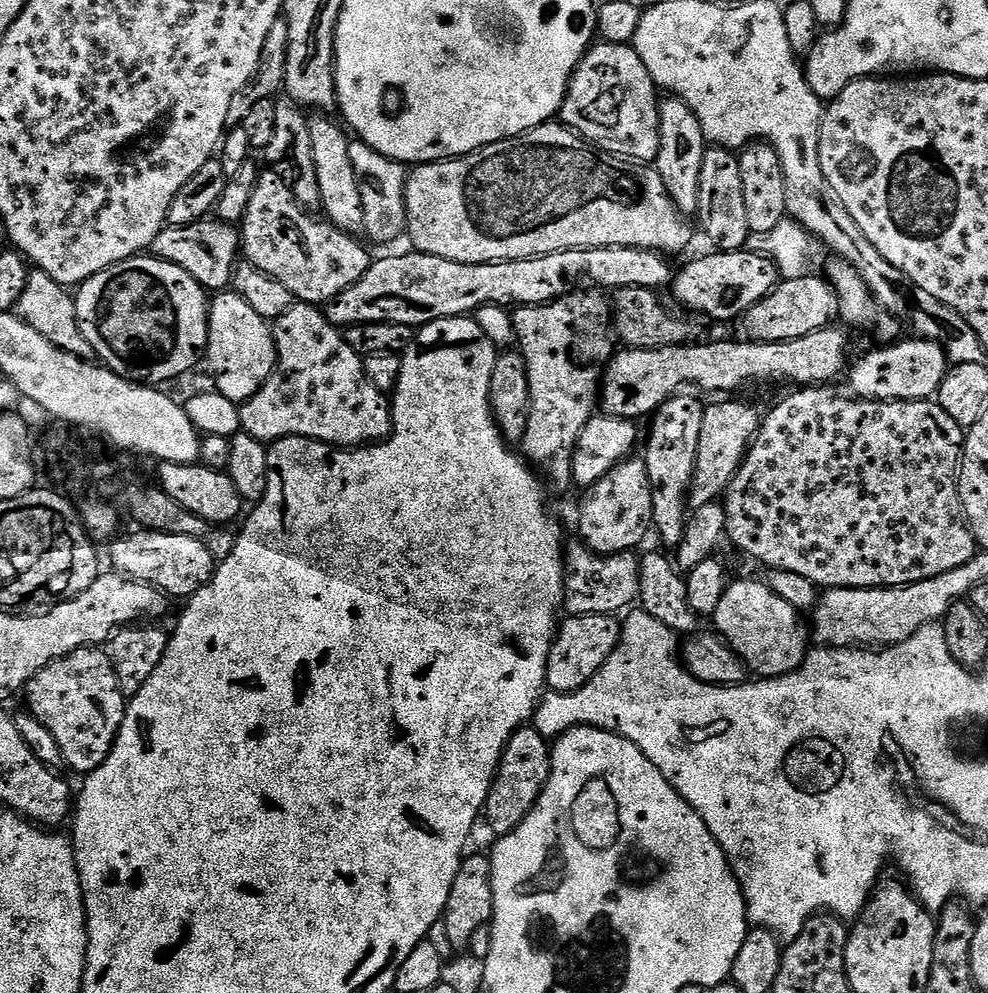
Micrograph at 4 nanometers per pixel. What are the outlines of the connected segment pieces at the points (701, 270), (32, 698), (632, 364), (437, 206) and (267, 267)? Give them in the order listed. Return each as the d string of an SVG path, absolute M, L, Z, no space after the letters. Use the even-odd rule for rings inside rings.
M709 251L709 256L701 260L692 260L680 273L675 273L670 289L676 295L675 303L689 313L701 312L712 320L732 320L743 317L766 294L770 294L780 283L780 271L770 258L762 258L762 254L750 251L718 252Z
M103 647L79 648L60 660L52 660L26 685L27 692L27 711L31 712L34 718L38 718L38 722L42 722L42 726L46 726L50 734L54 734L54 742L58 742L64 755L64 763L69 769L72 767L74 771L80 772L79 774L87 774L98 770L98 766L106 762L124 721L126 697L120 689L114 666Z
M829 326L822 330L814 330L814 334L806 334L806 338L794 338L790 342L774 342L773 344L735 344L732 340L716 340L713 344L679 344L665 348L629 348L624 352L617 351L608 361L602 372L602 383L598 393L603 415L613 416L619 420L639 421L639 416L651 417L664 405L671 396L683 393L687 384L693 384L704 392L724 392L720 394L736 394L739 388L747 384L792 384L788 386L828 386L840 371L845 371L848 360L848 336L843 327Z
M549 122L534 130L524 132L509 140L491 144L478 149L468 156L458 156L454 160L442 160L435 164L422 164L411 169L408 185L404 191L406 202L407 239L412 239L411 247L417 252L434 254L438 258L446 258L454 262L467 264L489 264L499 260L521 260L545 256L555 252L579 252L585 248L644 248L647 252L669 254L668 252L684 252L692 240L692 228L687 219L677 212L672 199L666 194L666 186L662 186L662 178L655 167L645 166L608 152L588 143L582 136L576 135L571 128L560 122Z
M271 170L261 171L256 185L252 187L252 197L246 206L246 214L239 225L240 239L242 241L242 256L247 263L252 264L262 274L270 274L272 280L282 282L286 290L301 304L315 304L323 306L334 299L342 290L354 286L362 274L371 266L373 257L359 243L357 237L348 232L338 230L333 224L309 214L297 206L292 198L289 181L283 180L277 172Z

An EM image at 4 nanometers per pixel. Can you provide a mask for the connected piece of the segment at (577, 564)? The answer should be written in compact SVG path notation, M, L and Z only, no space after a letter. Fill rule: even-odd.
M582 542L575 543L569 543L564 554L563 611L568 616L611 616L635 605L640 595L640 562L637 553L620 552L617 556L605 558L597 556Z

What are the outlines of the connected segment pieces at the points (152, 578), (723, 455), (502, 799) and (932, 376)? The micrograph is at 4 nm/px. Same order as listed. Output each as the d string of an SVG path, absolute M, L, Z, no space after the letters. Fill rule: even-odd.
M135 531L129 536L117 535L107 545L108 556L112 559L111 567L120 575L154 586L172 598L193 596L195 592L202 590L202 586L211 582L218 561L214 554L210 554L210 550L206 550L201 537Z
M724 398L721 404L708 404L702 414L702 434L698 438L698 458L694 462L694 474L692 484L688 487L688 507L695 510L702 506L710 506L717 503L727 492L734 474L742 466L744 455L748 452L748 447L752 444L752 439L756 437L756 432L760 428L762 419L761 413L755 412L748 404L736 400L740 398Z
M525 726L517 730L506 742L504 753L496 776L488 791L482 813L483 823L488 823L488 828L493 832L493 837L499 838L510 834L523 822L526 814L534 810L546 782L550 778L552 769L552 749L549 737L538 734L538 730Z
M911 339L880 346L884 348L870 353L856 365L853 363L852 373L851 368L847 373L851 395L862 400L932 400L948 373L948 355L934 340Z

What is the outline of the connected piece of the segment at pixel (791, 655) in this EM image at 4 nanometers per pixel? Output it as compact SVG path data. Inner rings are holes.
M733 579L726 594L722 594L722 602L718 602L714 628L724 643L744 661L749 673L760 678L771 678L790 674L804 661L806 647L804 636L800 633L799 618L794 606L774 594L763 579Z

